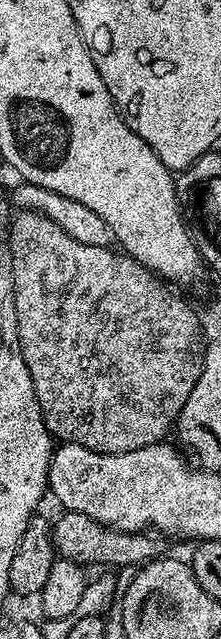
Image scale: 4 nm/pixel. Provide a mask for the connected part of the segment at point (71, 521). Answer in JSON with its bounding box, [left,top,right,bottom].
[52,511,163,569]

